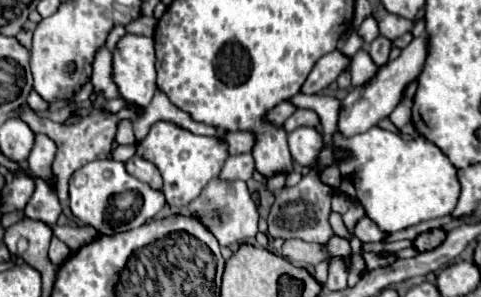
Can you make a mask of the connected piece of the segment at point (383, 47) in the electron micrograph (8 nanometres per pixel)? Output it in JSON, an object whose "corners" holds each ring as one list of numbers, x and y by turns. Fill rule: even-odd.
{"corners":[[379,36,379,38,375,38,375,40,371,42,371,46,369,46,369,56,373,58,373,62,375,62,377,66,385,66,385,64,389,62,389,50,391,50,391,40]]}

